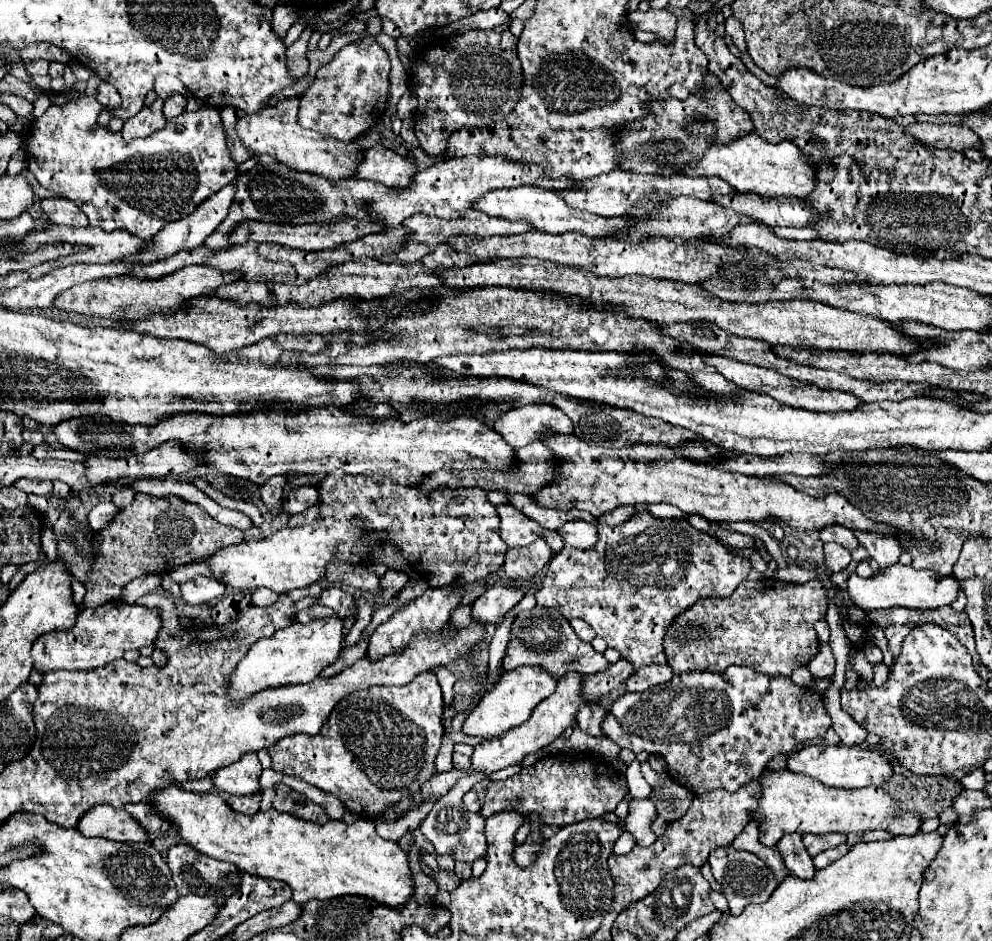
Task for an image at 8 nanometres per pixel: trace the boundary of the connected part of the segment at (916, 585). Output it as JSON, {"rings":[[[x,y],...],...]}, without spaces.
{"rings":[[[891,565],[879,569],[871,577],[859,577],[857,571],[847,577],[847,593],[855,605],[861,609],[887,609],[887,607],[909,607],[909,609],[939,609],[951,605],[957,599],[959,583],[953,577],[943,577],[933,571],[917,571],[911,565]]]}

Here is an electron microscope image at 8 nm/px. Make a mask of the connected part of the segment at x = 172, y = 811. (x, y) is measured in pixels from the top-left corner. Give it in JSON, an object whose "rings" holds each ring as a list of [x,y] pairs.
{"rings":[[[179,785],[153,789],[149,793],[149,803],[157,815],[161,813],[161,817],[167,817],[171,821],[171,825],[177,829],[177,833],[187,845],[213,859],[229,861],[245,873],[287,883],[293,889],[293,901],[299,905],[309,899],[365,895],[389,907],[401,907],[413,893],[413,877],[411,877],[407,853],[395,841],[385,841],[383,837],[379,837],[373,821],[361,819],[351,825],[347,825],[345,821],[327,821],[325,825],[319,825],[319,823],[301,821],[297,817],[291,817],[289,813],[277,813],[273,807],[265,813],[257,811],[255,815],[243,815],[233,811],[217,791],[193,793],[193,791],[185,791]]]}

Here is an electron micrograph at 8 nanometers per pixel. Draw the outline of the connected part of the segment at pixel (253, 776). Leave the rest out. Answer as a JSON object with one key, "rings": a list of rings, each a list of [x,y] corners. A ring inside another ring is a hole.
{"rings":[[[245,753],[239,761],[229,767],[217,769],[213,773],[213,783],[221,791],[233,795],[249,795],[259,791],[259,777],[261,777],[261,763],[255,753]]]}

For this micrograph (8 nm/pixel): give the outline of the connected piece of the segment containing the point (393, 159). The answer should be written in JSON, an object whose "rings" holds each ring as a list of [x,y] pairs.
{"rings":[[[379,145],[365,149],[355,179],[369,179],[387,187],[405,187],[413,173],[417,173],[417,169],[405,155]]]}

